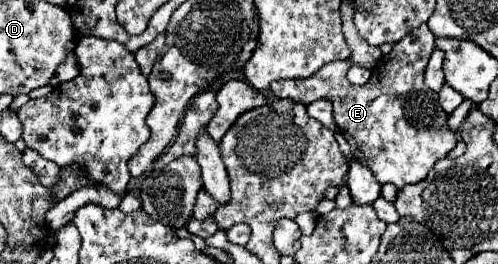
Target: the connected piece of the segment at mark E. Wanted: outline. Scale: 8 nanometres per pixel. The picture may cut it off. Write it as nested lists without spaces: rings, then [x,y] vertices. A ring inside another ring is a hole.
[[[423,24],[407,34],[393,50],[379,60],[371,70],[365,86],[355,86],[347,80],[349,62],[329,62],[319,72],[303,80],[277,80],[271,90],[277,98],[311,104],[319,98],[333,102],[335,122],[351,146],[353,158],[359,158],[381,184],[395,184],[403,188],[417,184],[427,176],[439,158],[445,158],[457,144],[455,132],[447,126],[447,112],[439,106],[437,92],[423,82],[425,66],[435,48],[435,36]]]

